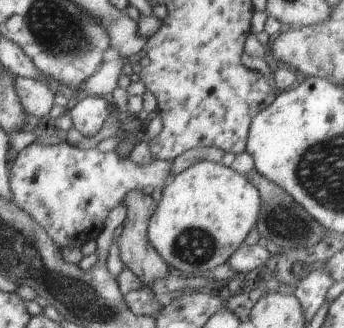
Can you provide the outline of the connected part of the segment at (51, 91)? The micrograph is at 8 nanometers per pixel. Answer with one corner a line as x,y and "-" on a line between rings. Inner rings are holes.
18,76
16,79
16,91
24,113
43,118
49,115
54,106
56,95
55,88
52,88
46,81

